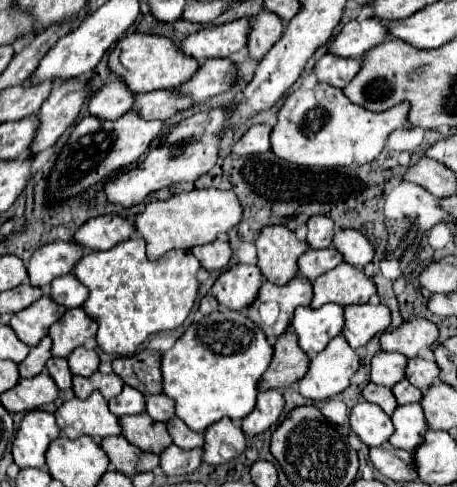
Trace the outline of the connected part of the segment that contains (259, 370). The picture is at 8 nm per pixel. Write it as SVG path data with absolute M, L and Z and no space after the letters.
M220 310L204 320L188 326L184 336L164 354L162 358L162 376L164 376L164 394L176 400L176 416L182 418L194 432L204 432L210 424L228 416L232 420L242 420L256 406L258 380L266 372L272 360L274 348L266 340L266 334L248 318L246 312Z

